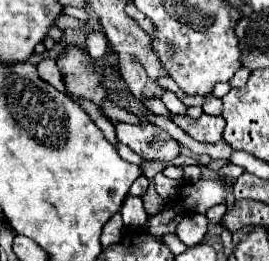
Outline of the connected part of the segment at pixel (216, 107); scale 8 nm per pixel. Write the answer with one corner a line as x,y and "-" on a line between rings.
206,94
206,96
204,96
202,110
204,110
206,114
220,114
220,112
222,112
222,100
216,98
214,94

